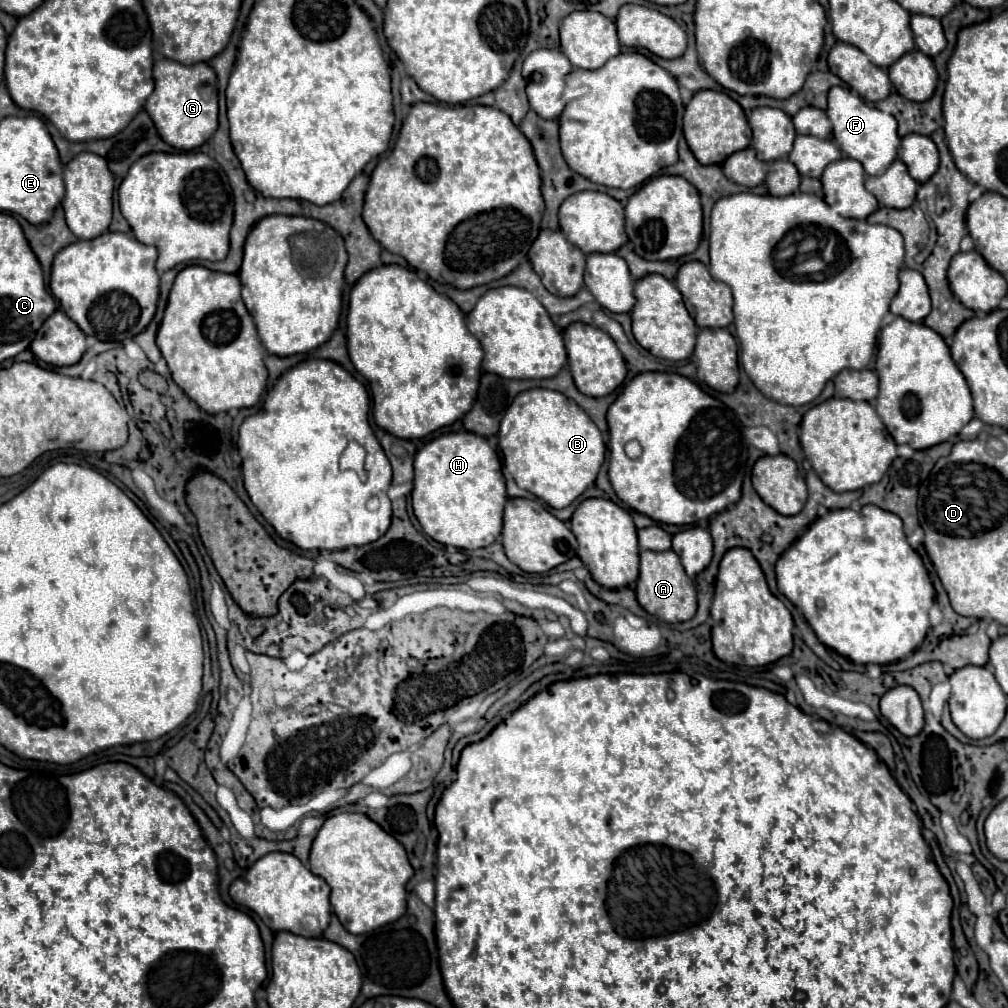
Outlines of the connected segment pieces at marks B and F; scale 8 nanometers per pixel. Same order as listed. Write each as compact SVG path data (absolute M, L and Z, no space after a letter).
M527 389L513 399L501 420L499 449L515 483L553 509L571 505L593 485L605 459L605 443L597 425L575 401L551 389Z
M833 87L829 91L827 117L833 125L833 139L837 147L847 157L861 161L867 175L881 175L895 161L901 139L897 135L897 121L893 115L879 111L873 103L865 101L845 87Z

